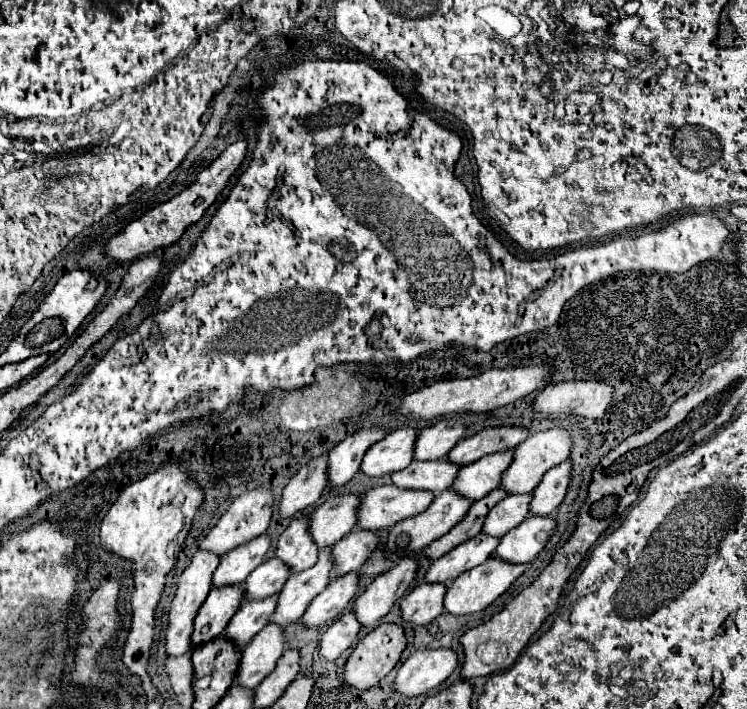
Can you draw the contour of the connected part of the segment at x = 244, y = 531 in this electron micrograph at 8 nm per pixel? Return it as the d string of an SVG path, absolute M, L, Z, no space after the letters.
M256 487L254 491L244 491L238 499L234 499L234 503L228 507L228 511L218 519L216 527L204 537L200 547L208 549L208 551L214 551L218 555L224 555L230 549L246 543L248 539L254 539L254 537L262 535L272 521L272 511L274 511L272 487Z

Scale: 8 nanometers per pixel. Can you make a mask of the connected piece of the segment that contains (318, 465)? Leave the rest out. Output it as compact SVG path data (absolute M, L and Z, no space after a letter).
M322 453L320 457L314 457L310 463L300 467L298 473L284 487L282 501L278 507L280 515L294 517L304 509L312 507L328 489L328 485L328 453Z

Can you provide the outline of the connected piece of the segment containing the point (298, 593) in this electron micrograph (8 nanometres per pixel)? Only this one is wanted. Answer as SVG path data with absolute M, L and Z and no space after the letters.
M324 547L318 553L318 563L302 573L290 575L290 579L284 585L284 591L280 591L278 607L270 621L286 627L300 619L314 599L314 595L322 593L330 583L330 573L334 569L334 557L332 547Z

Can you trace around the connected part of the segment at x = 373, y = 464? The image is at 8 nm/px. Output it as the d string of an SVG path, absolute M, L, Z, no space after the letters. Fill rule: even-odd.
M418 427L394 429L366 451L360 469L370 477L382 477L408 467L414 459L414 441L418 431Z

